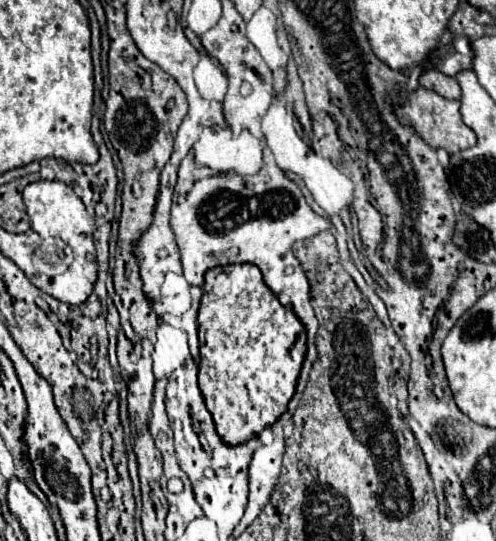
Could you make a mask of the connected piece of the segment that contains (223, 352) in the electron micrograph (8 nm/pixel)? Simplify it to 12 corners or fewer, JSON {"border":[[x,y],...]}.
{"border":[[255,264],[205,274],[199,388],[243,444],[295,394],[307,330]]}

